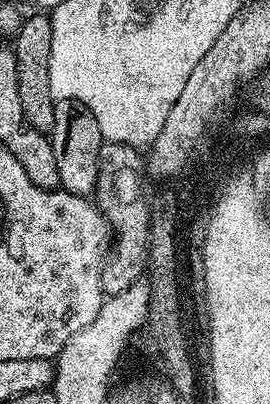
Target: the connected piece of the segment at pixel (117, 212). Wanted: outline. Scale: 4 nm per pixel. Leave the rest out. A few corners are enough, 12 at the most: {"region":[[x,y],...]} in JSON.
{"region":[[102,143],[95,203],[109,223],[106,297],[142,279],[138,149]]}

